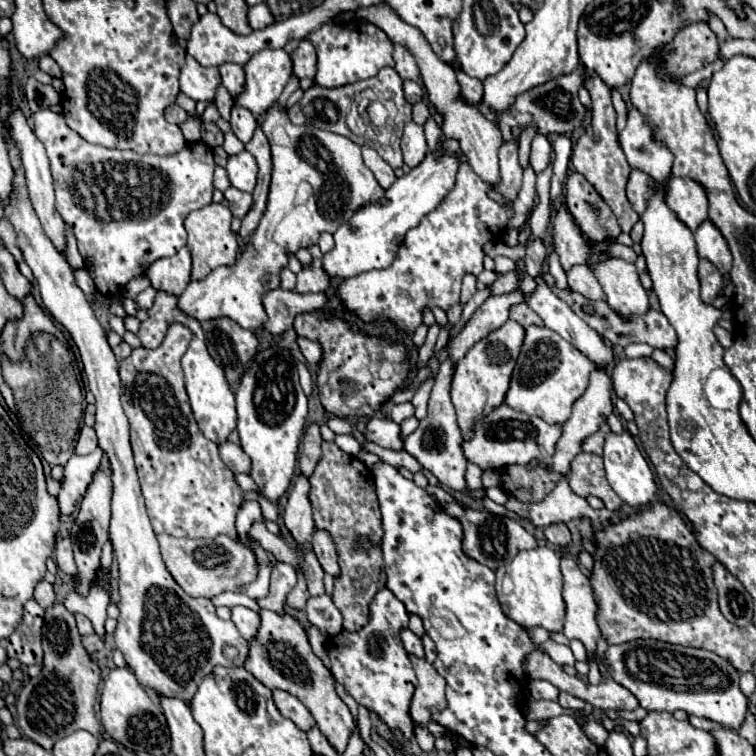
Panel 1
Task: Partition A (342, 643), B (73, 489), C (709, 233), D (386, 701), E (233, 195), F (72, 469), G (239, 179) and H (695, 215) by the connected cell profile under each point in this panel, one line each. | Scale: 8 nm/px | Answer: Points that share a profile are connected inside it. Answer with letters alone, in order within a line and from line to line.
A D
B F
C
E
G
H

